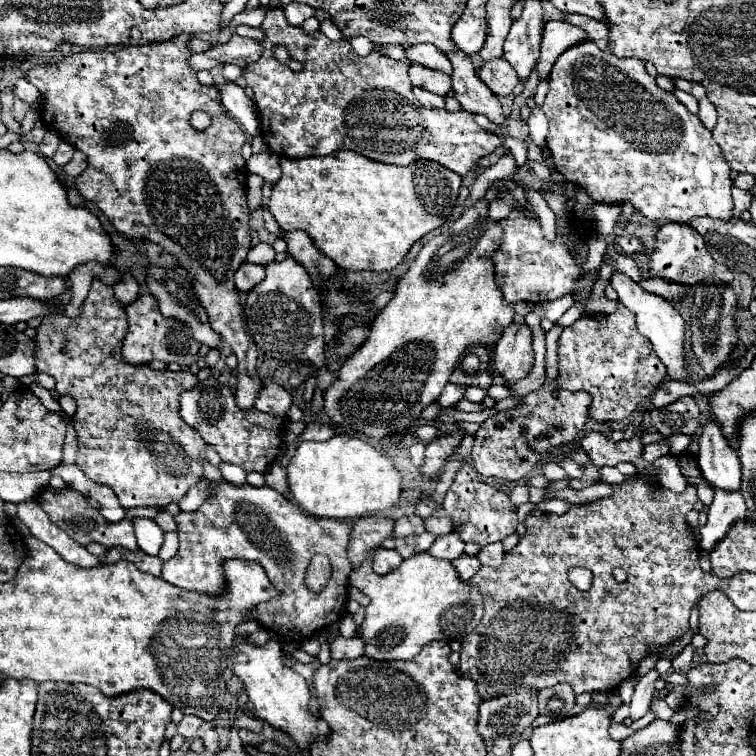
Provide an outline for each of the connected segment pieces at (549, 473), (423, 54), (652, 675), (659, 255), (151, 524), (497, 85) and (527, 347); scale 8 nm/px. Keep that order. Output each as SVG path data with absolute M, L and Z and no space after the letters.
M548 461L548 463L542 465L542 475L548 481L558 481L558 479L564 479L566 477L566 473L562 471L562 467L558 463L552 463L552 461Z
M412 45L412 47L406 47L406 55L412 63L420 63L428 69L436 69L436 71L442 71L446 75L452 75L452 65L450 65L448 57L438 47Z
M652 669L644 677L640 677L636 691L632 695L632 701L630 701L630 719L640 719L648 713L650 699L652 699L652 693L654 693L654 681L658 677L660 677L660 673L656 669Z
M666 223L658 229L654 251L648 255L648 269L652 271L654 277L662 277L662 279L668 279L674 283L686 283L686 285L700 283L708 277L720 279L724 283L732 283L734 279L734 273L728 267L712 259L712 255L706 251L702 243L702 237L694 229L682 223Z
M132 517L130 519L138 537L138 545L144 553L158 555L162 543L164 543L164 531L156 525L154 519L148 517Z
M504 57L484 61L478 75L494 95L502 95L502 97L510 95L518 83L516 71Z
M508 325L494 347L492 361L504 383L516 383L524 379L534 365L532 333L528 325Z

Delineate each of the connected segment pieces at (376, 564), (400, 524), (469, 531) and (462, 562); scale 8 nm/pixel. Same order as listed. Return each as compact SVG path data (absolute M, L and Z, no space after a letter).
M378 547L376 551L374 551L374 555L372 555L372 569L374 569L374 573L378 573L378 575L386 575L386 573L390 573L390 571L394 571L396 567L400 567L400 563L402 563L404 559L392 549L384 549L384 547Z
M412 513L400 517L394 523L394 531L392 531L392 539L396 537L408 537L408 535L422 535L424 533L424 521Z
M464 465L456 473L454 483L448 489L446 499L444 499L444 511L448 513L448 517L454 523L452 531L464 543L476 543L480 547L506 539L508 535L512 535L516 531L516 525L518 525L516 507L508 501L508 495L502 493L498 487L482 481L480 475L470 465Z
M460 555L458 559L452 561L452 565L454 565L454 569L456 569L456 573L460 575L462 581L472 579L474 573L478 571L478 567L480 567L478 559L476 559L476 557L468 557L468 555Z

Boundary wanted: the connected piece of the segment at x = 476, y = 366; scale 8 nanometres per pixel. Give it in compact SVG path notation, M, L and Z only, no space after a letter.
M466 355L464 361L462 361L462 371L468 377L476 377L478 371L480 371L480 357L478 355Z

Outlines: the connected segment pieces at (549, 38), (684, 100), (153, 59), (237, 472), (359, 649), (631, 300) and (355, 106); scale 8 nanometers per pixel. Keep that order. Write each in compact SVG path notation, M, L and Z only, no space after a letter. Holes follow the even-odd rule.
M548 21L544 27L544 37L542 37L542 55L536 65L540 81L550 75L550 69L560 53L564 53L568 47L584 39L588 39L588 35L580 31L580 27L568 21Z
M674 87L672 93L674 93L674 97L676 97L676 99L678 99L678 101L680 101L680 103L690 111L690 113L698 113L698 101L696 101L690 93L680 91L680 89L676 89L676 87Z
M178 35L174 37L172 41L164 41L164 43L146 43L146 45L140 45L140 47L124 47L120 51L114 51L114 53L108 53L108 51L82 51L82 53L74 53L74 55L68 55L64 57L62 61L58 63L44 63L44 65L34 65L26 79L36 85L42 93L42 107L40 107L40 119L44 123L46 129L56 129L60 133L60 137L64 141L68 141L74 149L86 153L86 161L88 161L88 167L84 173L80 173L76 177L76 187L78 191L90 199L92 203L96 203L104 213L106 217L114 223L114 227L128 235L128 237L136 237L136 239L148 239L148 241L154 241L158 243L164 251L172 253L178 263L188 271L188 277L192 279L192 287L198 295L198 301L202 303L202 307L206 309L208 317L210 317L210 325L216 333L222 335L222 339L226 341L228 347L232 347L234 355L238 357L238 385L236 385L236 405L240 409L252 409L254 407L254 401L256 401L256 395L260 395L260 387L262 387L262 381L260 377L256 375L256 343L248 331L248 325L246 325L246 315L244 315L244 309L240 305L240 293L236 291L236 285L234 285L234 273L236 269L240 267L240 263L246 259L246 253L250 249L250 227L248 227L248 215L250 215L250 209L246 205L246 191L244 191L244 181L246 181L246 163L240 155L240 149L242 145L246 143L246 133L240 129L240 125L230 119L222 107L222 101L220 101L220 91L216 87L204 87L198 83L196 79L196 73L186 65L186 59L190 57L190 51L186 49L186 43L188 43L190 35ZM194 111L204 111L208 113L208 117L212 119L212 125L204 131L198 131L190 125L190 117Z
M220 463L220 471L228 483L234 483L234 485L246 483L246 473L240 467L236 467L234 463Z
M338 623L328 627L332 641L330 641L330 657L332 659L358 659L364 653L364 641L360 637L342 637Z
M620 271L612 273L612 277L606 283L616 289L618 301L624 303L624 307L628 307L630 311L634 311L638 331L644 333L652 341L656 355L662 359L662 363L668 369L668 375L672 379L680 379L680 381L686 379L688 371L684 369L684 349L682 349L682 345L684 345L684 319L674 309L674 305L656 293L644 291L636 281L632 281L628 275L624 275Z
M282 7L268 9L262 25L260 25L264 39L262 43L262 57L250 63L244 69L244 79L248 87L254 91L254 103L260 111L260 127L264 143L282 157L310 157L310 155L330 155L338 149L352 149L364 157L382 163L398 163L410 165L418 159L436 161L458 175L466 175L472 165L500 147L500 137L494 133L484 131L476 121L474 115L460 109L456 113L448 113L446 109L426 109L418 103L412 93L412 83L408 79L408 61L394 61L378 51L372 51L366 57L354 53L348 39L330 41L322 31L312 35L304 33L302 27L294 27L286 21ZM282 43L292 53L292 59L302 63L300 71L292 71L290 67L278 63L272 57L272 49Z

